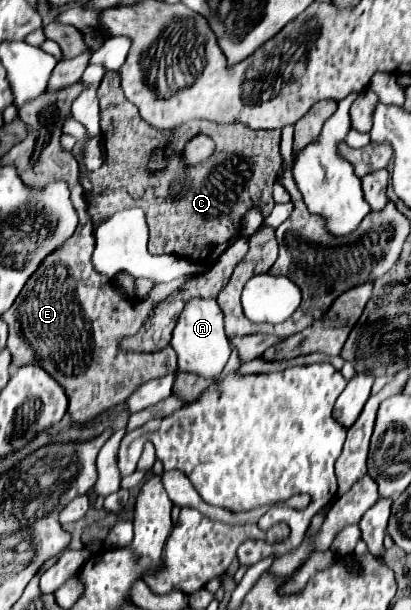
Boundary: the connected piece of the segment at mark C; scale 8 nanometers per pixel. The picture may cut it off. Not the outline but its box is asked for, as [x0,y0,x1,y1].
[89,71,283,263]

